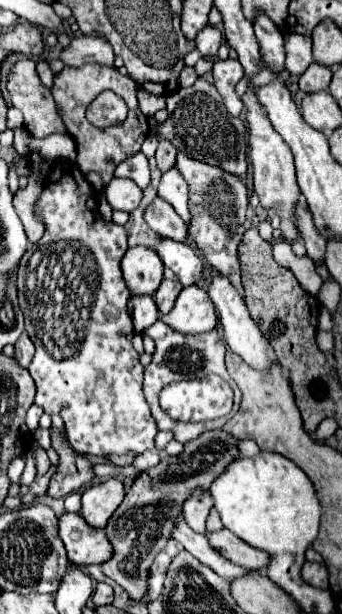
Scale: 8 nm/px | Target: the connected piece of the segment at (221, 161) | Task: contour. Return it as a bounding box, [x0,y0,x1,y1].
[149,78,247,178]

